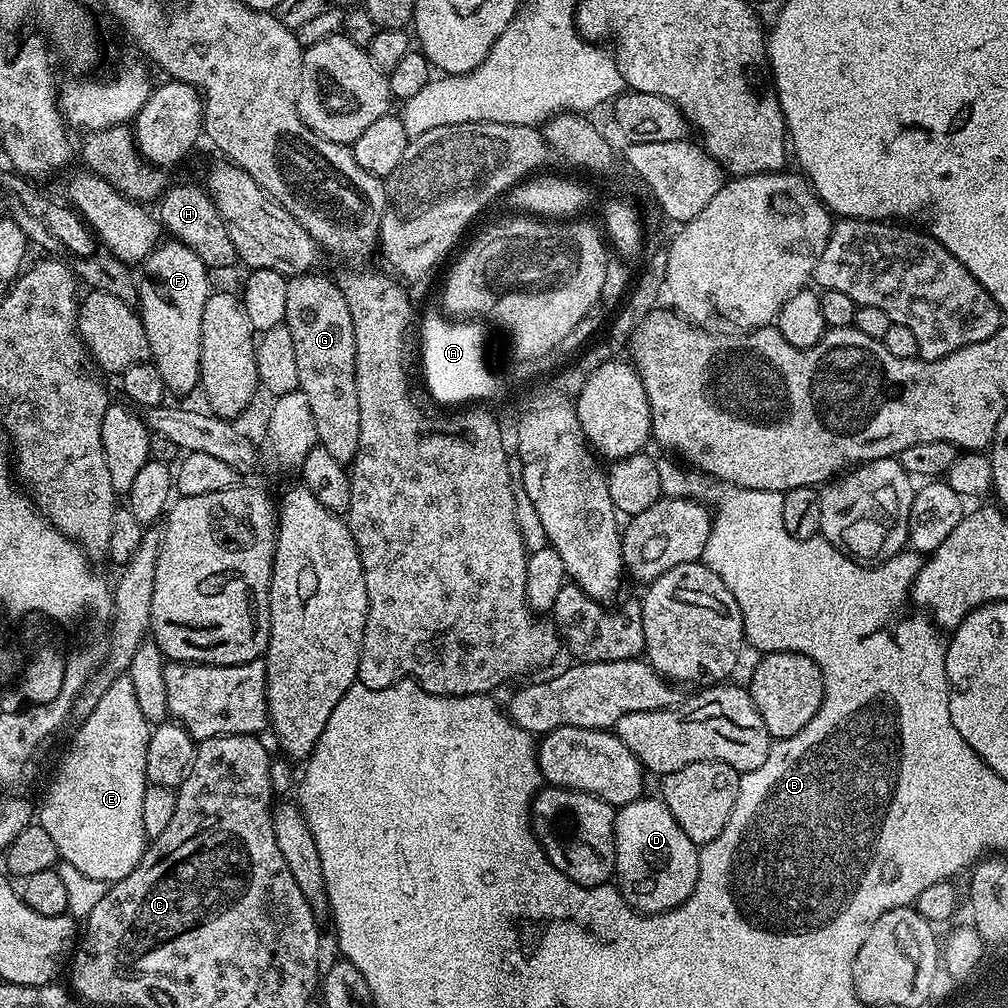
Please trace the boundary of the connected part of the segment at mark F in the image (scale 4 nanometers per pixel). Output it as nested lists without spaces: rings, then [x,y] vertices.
[[[165,239],[148,256],[148,277],[139,281],[140,321],[150,342],[150,360],[156,365],[169,393],[184,396],[197,391],[200,382],[200,351],[202,350],[202,309],[210,291],[210,270],[181,240]]]

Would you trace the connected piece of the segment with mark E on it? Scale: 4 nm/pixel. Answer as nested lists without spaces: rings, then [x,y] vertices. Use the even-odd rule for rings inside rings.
[[[127,674],[116,676],[114,682],[103,692],[101,698],[95,704],[94,710],[91,711],[85,720],[79,723],[78,727],[80,728],[73,736],[68,750],[58,762],[54,774],[54,781],[49,784],[40,808],[38,806],[36,818],[42,828],[46,830],[46,834],[53,839],[63,861],[72,864],[74,868],[78,868],[78,870],[88,876],[88,878],[107,883],[116,883],[126,877],[127,874],[130,874],[131,870],[134,870],[138,862],[143,858],[144,851],[148,845],[148,837],[145,834],[145,826],[143,825],[142,799],[148,785],[147,776],[145,774],[146,746],[149,745],[149,734],[152,728],[151,725],[146,722],[142,710],[139,709],[138,698],[135,697],[134,684]]]

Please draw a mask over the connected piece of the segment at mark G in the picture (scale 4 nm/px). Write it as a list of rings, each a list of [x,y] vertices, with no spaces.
[[[317,274],[293,276],[286,286],[286,314],[294,355],[298,366],[299,391],[306,394],[310,410],[314,413],[314,426],[319,447],[327,450],[340,464],[347,465],[355,458],[358,450],[358,386],[354,366],[354,322],[350,318],[350,306],[346,306],[344,289],[339,283]]]

